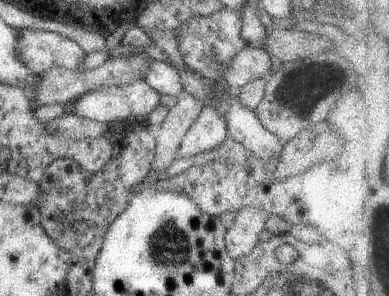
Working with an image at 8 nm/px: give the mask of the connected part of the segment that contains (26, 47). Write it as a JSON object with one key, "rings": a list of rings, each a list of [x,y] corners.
{"rings":[[[18,29],[20,41],[16,46],[18,53],[26,65],[38,74],[45,74],[54,66],[77,70],[87,53],[79,45],[51,31]]]}

